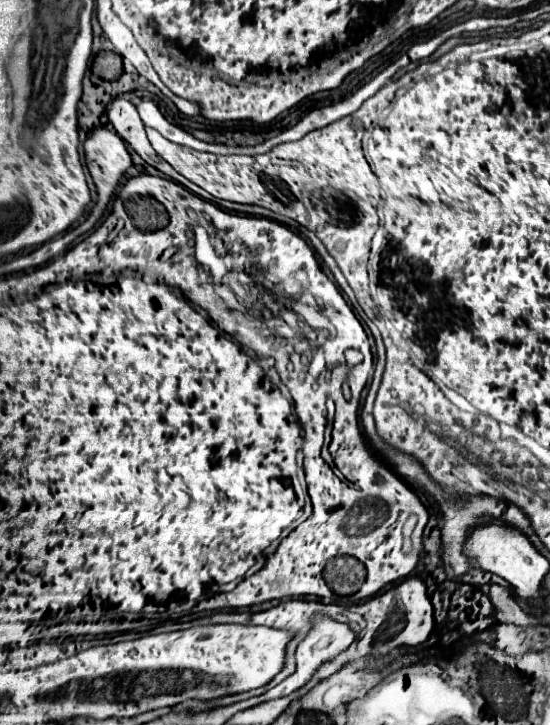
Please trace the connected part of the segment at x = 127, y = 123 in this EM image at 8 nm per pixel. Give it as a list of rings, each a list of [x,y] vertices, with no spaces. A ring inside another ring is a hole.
[[[116,100],[112,104],[112,108],[108,110],[108,118],[112,122],[112,126],[116,128],[116,132],[120,134],[120,138],[130,144],[146,164],[154,166],[156,170],[164,172],[166,176],[174,174],[176,176],[176,170],[172,166],[168,166],[150,146],[150,140],[146,136],[146,130],[144,130],[144,124],[140,120],[140,114],[136,110],[136,106],[130,102],[130,100]]]

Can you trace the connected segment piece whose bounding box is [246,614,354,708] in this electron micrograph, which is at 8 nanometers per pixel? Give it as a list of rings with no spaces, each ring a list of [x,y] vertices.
[[[314,614],[314,616],[310,618],[310,630],[308,630],[306,638],[304,638],[304,640],[298,644],[298,648],[296,648],[296,672],[290,674],[286,680],[282,680],[278,686],[270,688],[268,692],[250,698],[250,702],[248,702],[246,708],[258,704],[258,700],[268,700],[268,698],[286,696],[286,694],[290,694],[292,690],[300,688],[324,660],[330,660],[330,658],[334,658],[338,652],[346,650],[346,648],[352,644],[352,640],[354,640],[354,632],[352,632],[352,628],[350,628],[348,624],[338,622],[338,620],[334,620],[332,616],[328,616],[328,614]]]

